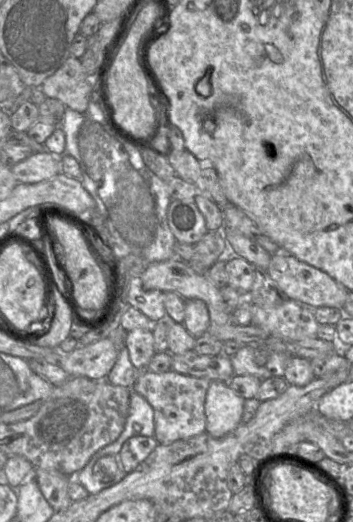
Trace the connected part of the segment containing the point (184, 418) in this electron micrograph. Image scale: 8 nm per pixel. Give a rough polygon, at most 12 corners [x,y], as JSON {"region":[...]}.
{"region":[[139,371],[131,390],[152,406],[154,438],[205,432],[208,379]]}

